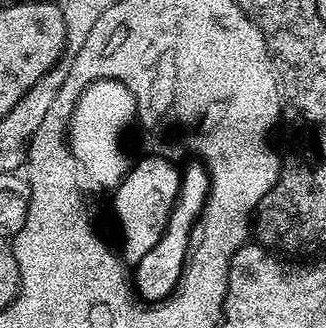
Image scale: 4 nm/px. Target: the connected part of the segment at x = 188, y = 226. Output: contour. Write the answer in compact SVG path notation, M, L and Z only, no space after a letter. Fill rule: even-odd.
M193 158L180 168L180 183L177 185L177 196L174 207L170 212L170 220L166 230L152 250L132 268L132 288L143 301L161 302L167 300L176 290L182 277L182 270L186 267L186 257L192 243L192 233L198 223L206 198L210 194L210 171L201 159Z

